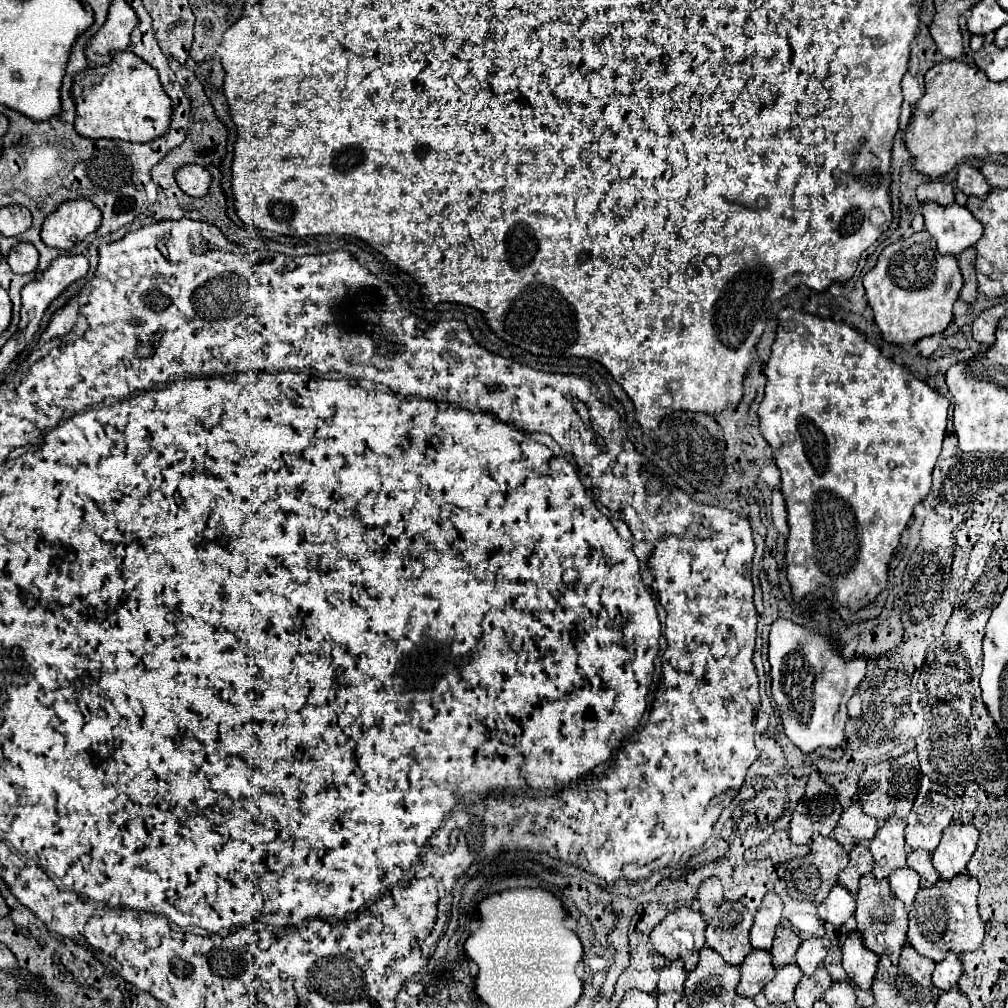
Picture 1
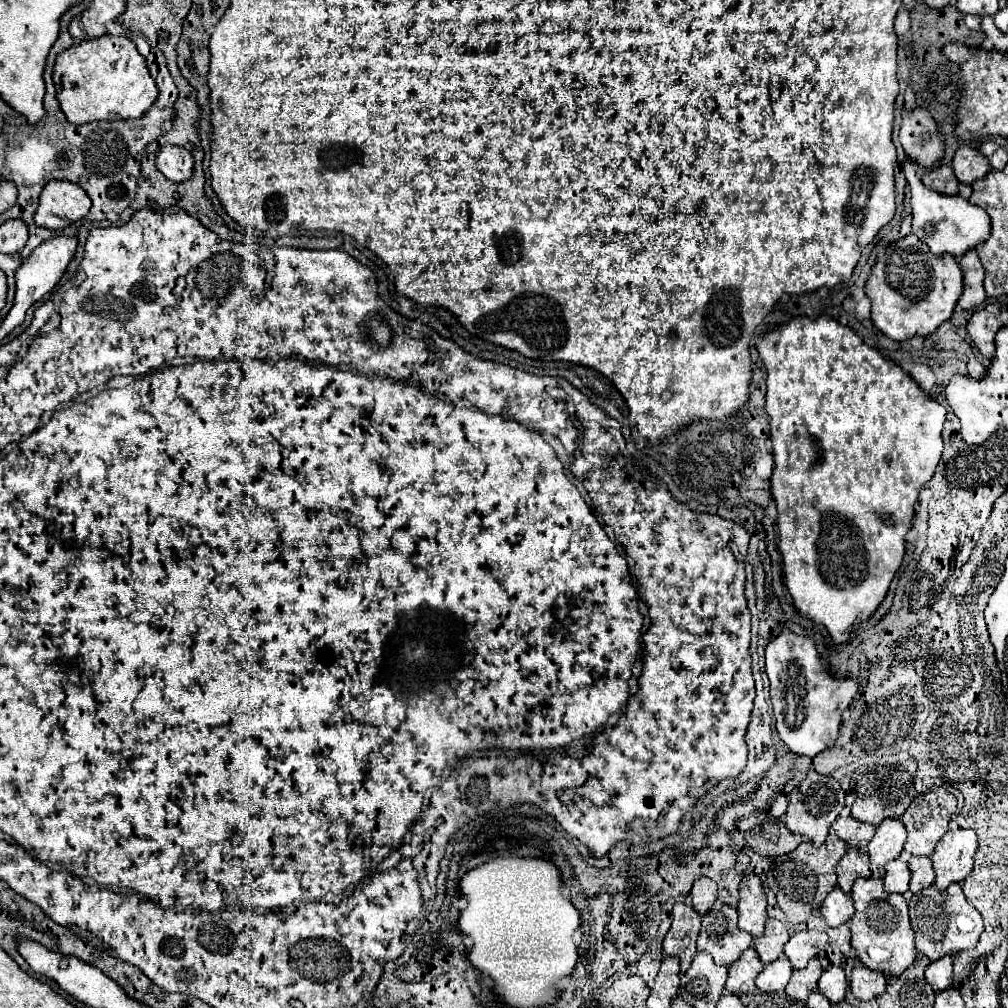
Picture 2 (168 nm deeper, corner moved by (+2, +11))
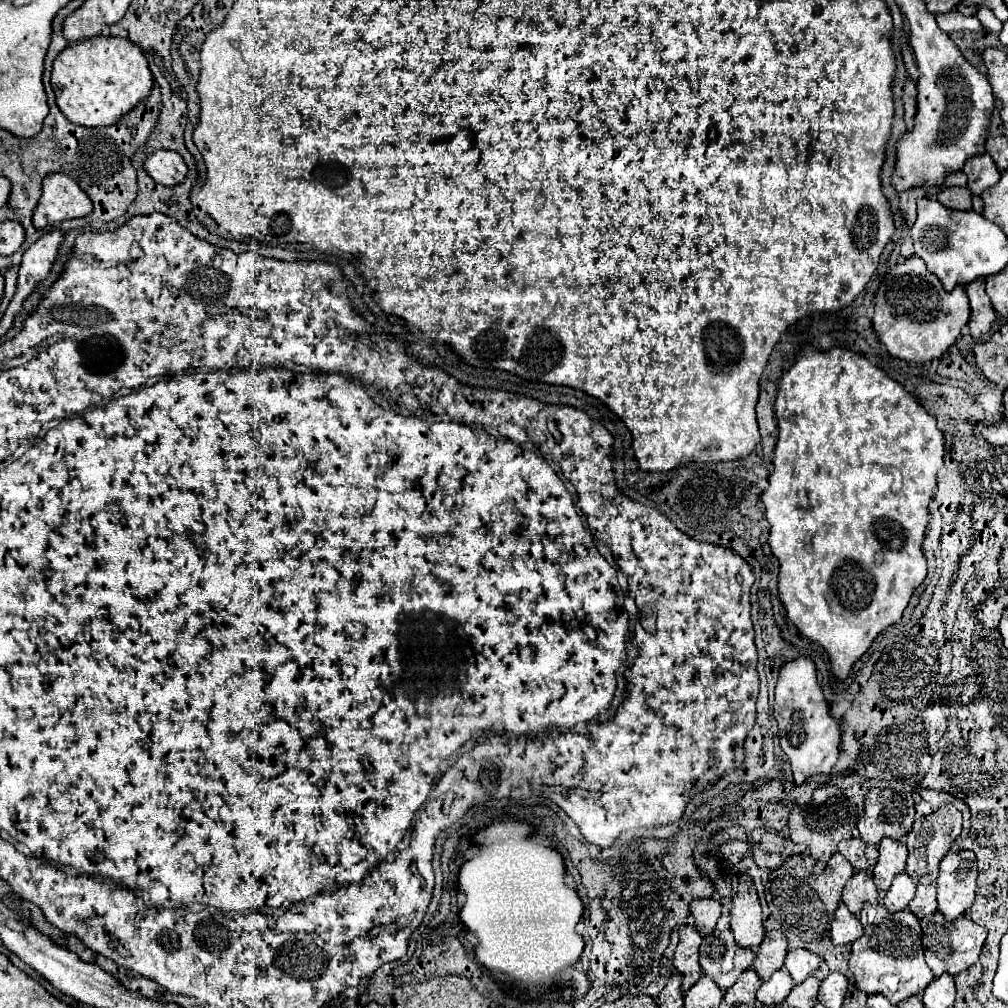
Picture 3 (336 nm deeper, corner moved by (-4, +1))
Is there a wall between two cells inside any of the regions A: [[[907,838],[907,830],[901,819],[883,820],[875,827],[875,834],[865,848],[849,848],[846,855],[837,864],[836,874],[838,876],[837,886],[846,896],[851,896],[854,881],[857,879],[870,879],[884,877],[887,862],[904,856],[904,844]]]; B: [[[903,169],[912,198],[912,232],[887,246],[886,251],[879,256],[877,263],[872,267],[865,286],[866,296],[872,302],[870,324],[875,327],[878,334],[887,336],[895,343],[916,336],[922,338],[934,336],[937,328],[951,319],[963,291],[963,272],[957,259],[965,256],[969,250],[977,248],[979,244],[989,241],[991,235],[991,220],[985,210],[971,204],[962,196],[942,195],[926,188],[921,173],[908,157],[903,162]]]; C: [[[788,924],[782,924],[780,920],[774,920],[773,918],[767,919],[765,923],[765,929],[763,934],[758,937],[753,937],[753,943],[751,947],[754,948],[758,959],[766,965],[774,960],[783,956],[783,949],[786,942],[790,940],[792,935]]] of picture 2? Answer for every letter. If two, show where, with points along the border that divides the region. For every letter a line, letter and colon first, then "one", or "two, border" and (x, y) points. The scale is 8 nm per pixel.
A: two, border (867, 847), (868, 866), (871, 876)
B: two, border (910, 233), (913, 233), (935, 256), (950, 254), (956, 259)
C: one

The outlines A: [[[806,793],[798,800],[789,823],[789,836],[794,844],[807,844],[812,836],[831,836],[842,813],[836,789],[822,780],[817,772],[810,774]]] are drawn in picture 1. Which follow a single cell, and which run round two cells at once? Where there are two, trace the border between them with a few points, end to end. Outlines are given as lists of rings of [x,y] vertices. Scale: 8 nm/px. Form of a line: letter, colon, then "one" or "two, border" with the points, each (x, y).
A: one

